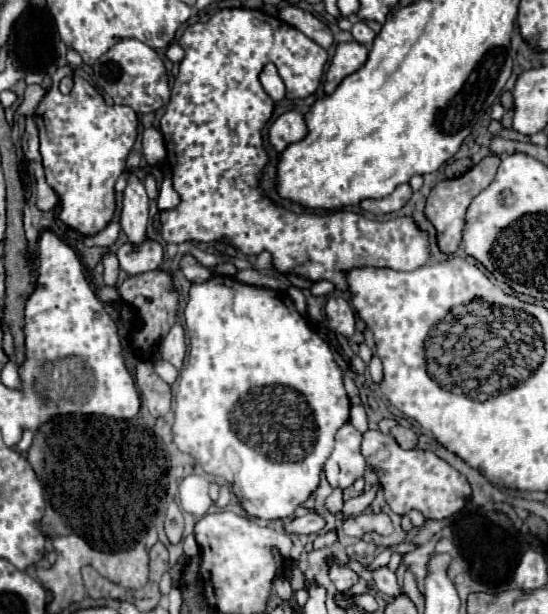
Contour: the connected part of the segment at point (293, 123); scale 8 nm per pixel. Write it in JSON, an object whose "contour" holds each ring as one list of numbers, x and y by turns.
{"contour":[[286,111,270,127,270,143,276,151,284,151,288,145,302,141,308,135,304,115,300,111]]}

